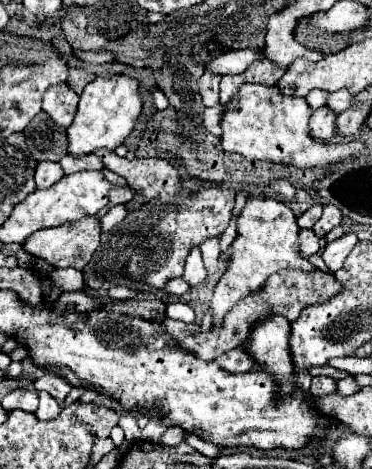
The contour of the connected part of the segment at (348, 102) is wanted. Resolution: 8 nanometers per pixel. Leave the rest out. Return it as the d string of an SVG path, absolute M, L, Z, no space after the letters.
M338 90L338 92L332 92L328 102L326 102L334 112L342 112L342 110L348 110L350 106L354 106L354 96L350 94L350 90Z

